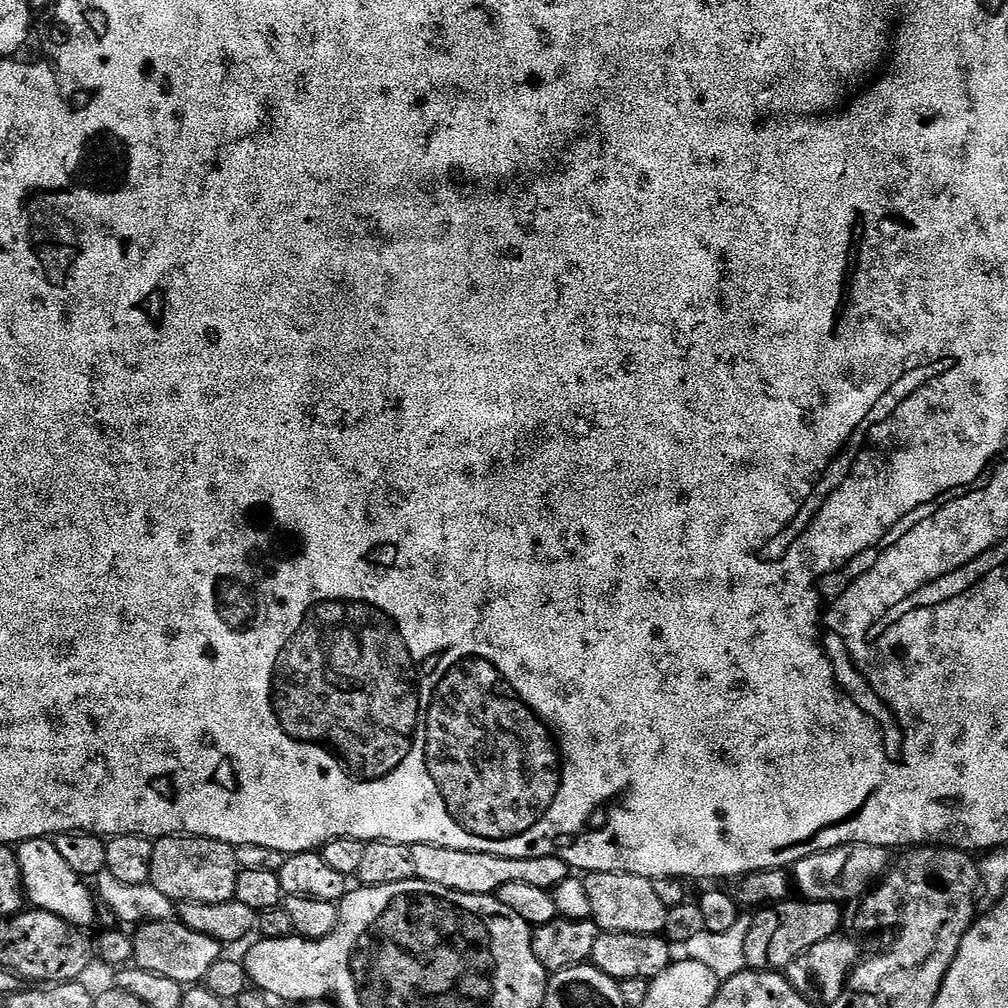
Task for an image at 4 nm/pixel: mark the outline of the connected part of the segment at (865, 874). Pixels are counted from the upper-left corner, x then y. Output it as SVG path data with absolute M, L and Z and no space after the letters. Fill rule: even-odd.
M843 844L802 858L797 864L792 865L790 875L794 881L795 891L805 900L856 902L867 897L877 883L885 879L889 871L888 856L890 852L886 848L869 844Z

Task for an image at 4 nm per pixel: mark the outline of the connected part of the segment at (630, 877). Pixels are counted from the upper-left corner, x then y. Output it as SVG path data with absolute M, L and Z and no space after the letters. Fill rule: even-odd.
M602 872L589 875L586 883L592 910L590 919L600 927L601 932L625 932L626 934L646 934L647 936L663 933L669 908L663 905L661 899L658 898L653 881L634 874Z

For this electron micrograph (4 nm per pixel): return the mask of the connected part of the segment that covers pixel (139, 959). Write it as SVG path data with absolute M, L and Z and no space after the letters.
M179 919L150 921L135 929L132 936L135 967L150 970L150 974L162 974L162 978L174 978L185 986L204 982L210 968L222 958L222 944L206 934L188 929Z

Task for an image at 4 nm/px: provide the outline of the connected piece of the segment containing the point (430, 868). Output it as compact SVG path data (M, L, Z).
M414 844L411 845L411 849L414 854L416 879L434 882L434 886L446 886L446 890L458 890L462 894L491 896L510 882L530 882L530 886L542 886L554 890L570 878L568 863L557 856L519 860L502 858L494 854L443 848L433 844Z

